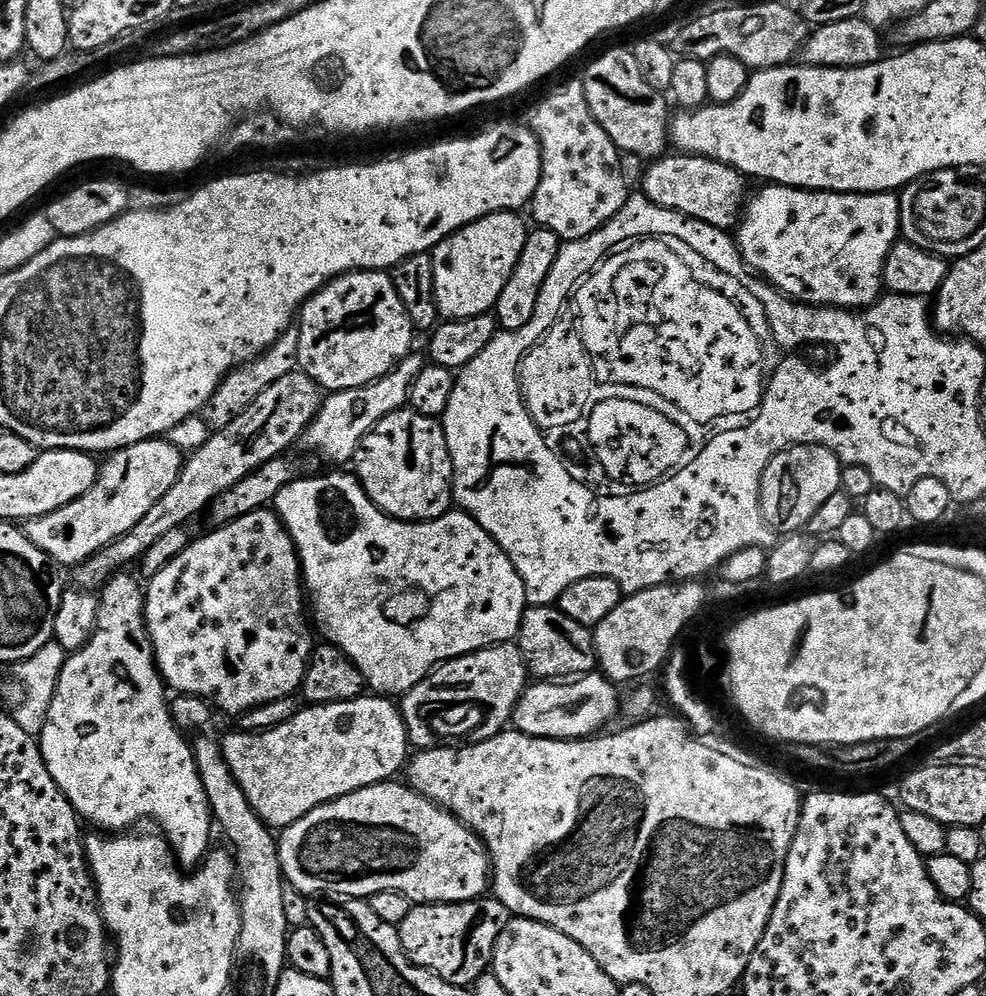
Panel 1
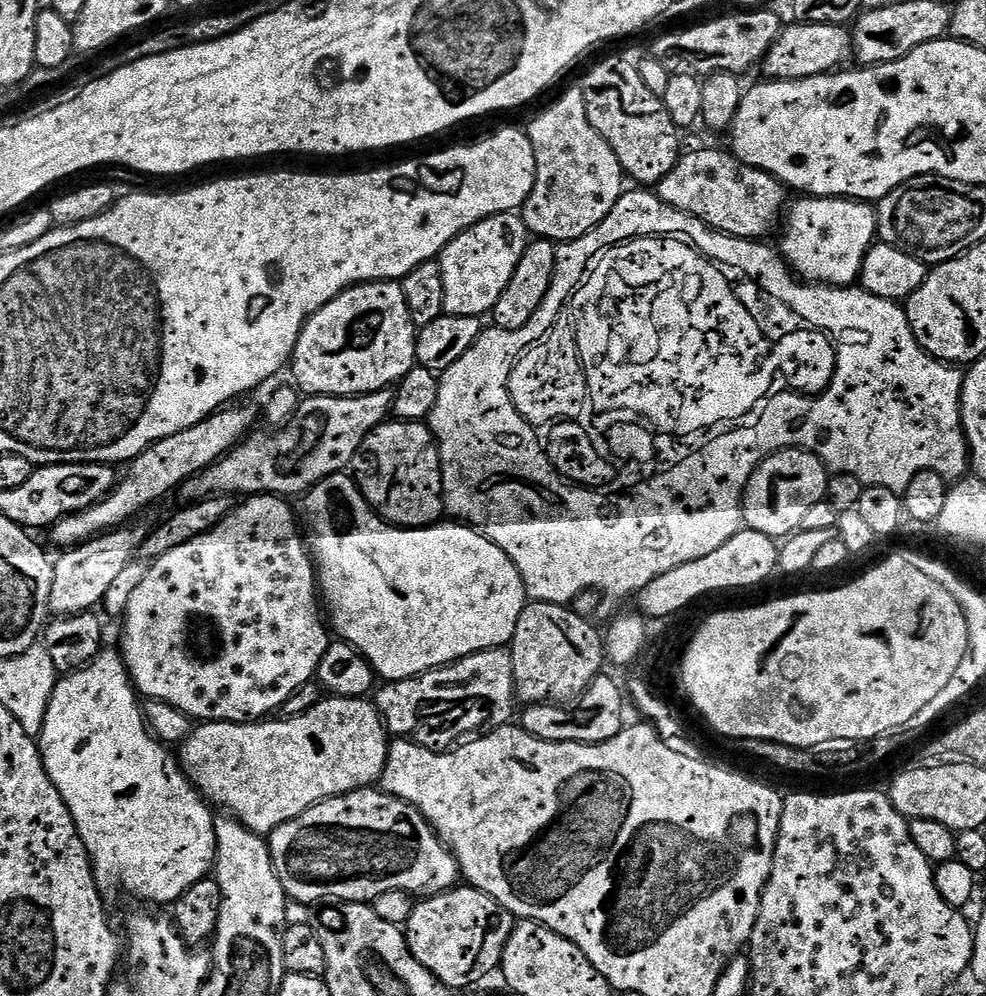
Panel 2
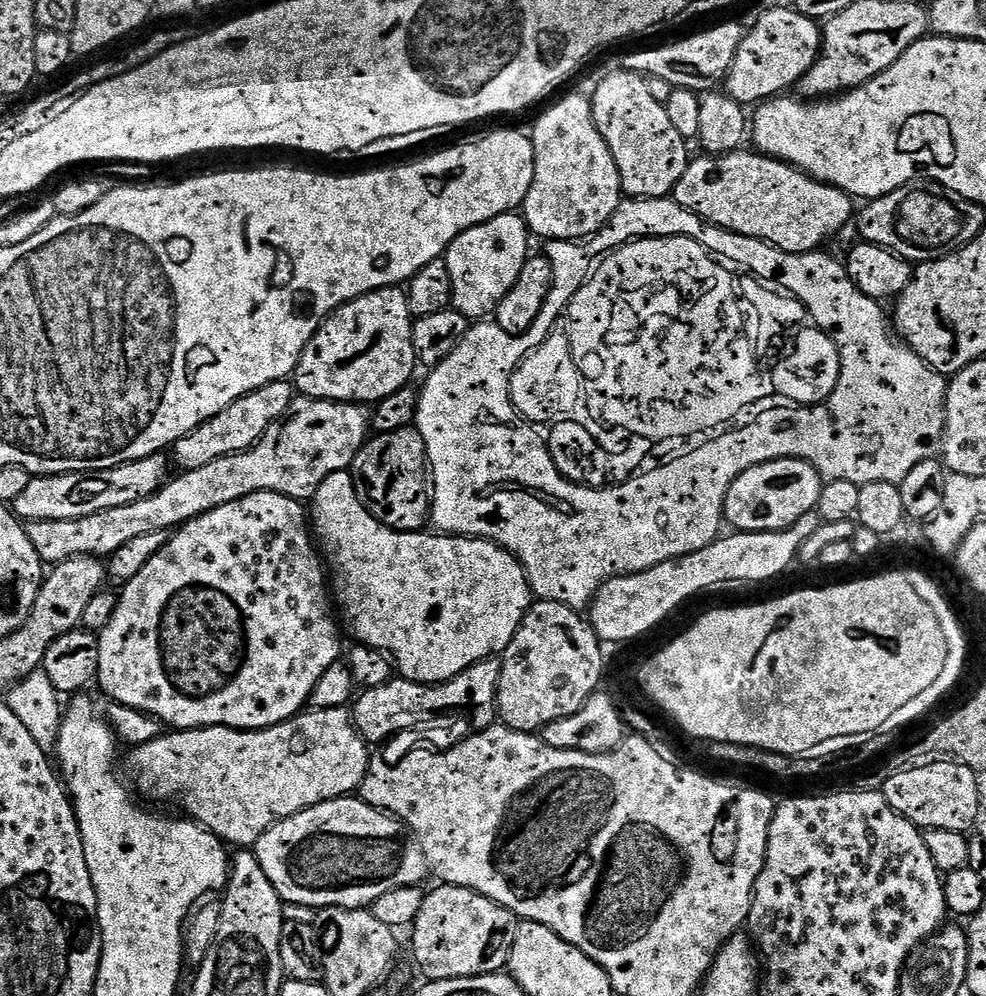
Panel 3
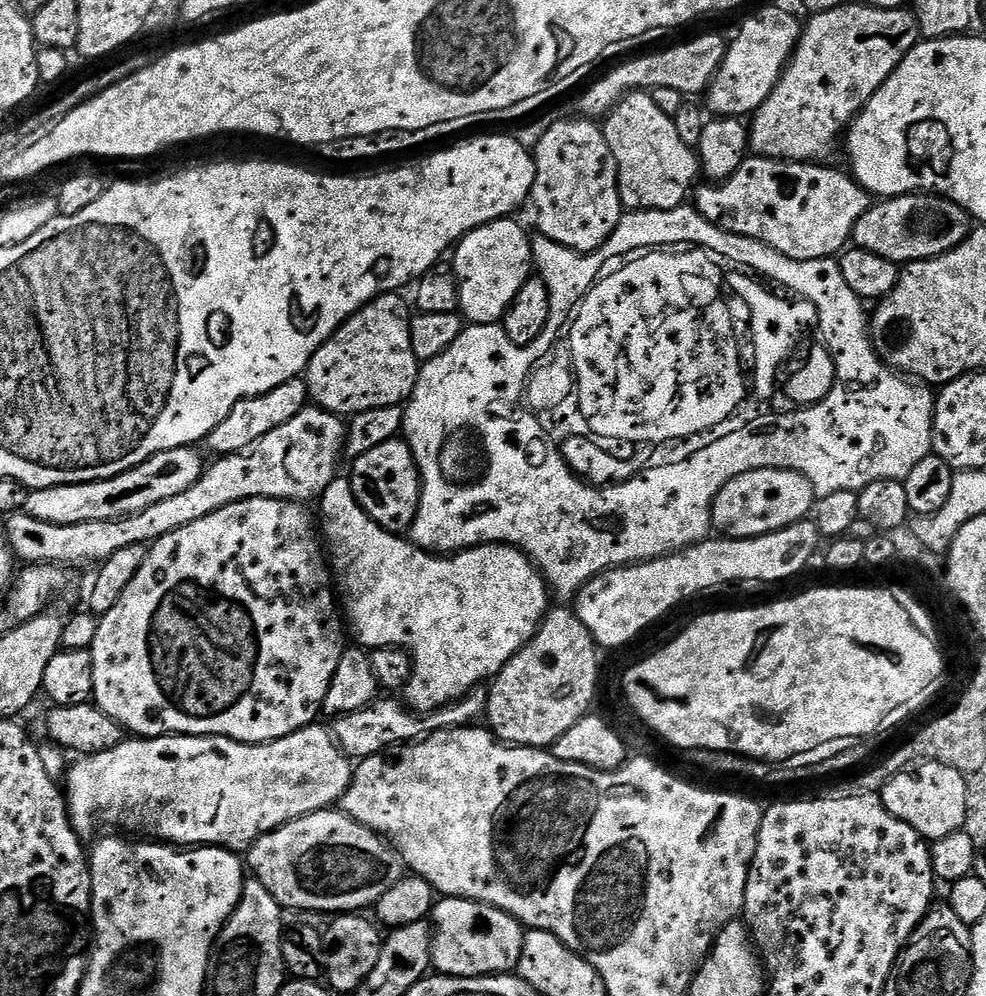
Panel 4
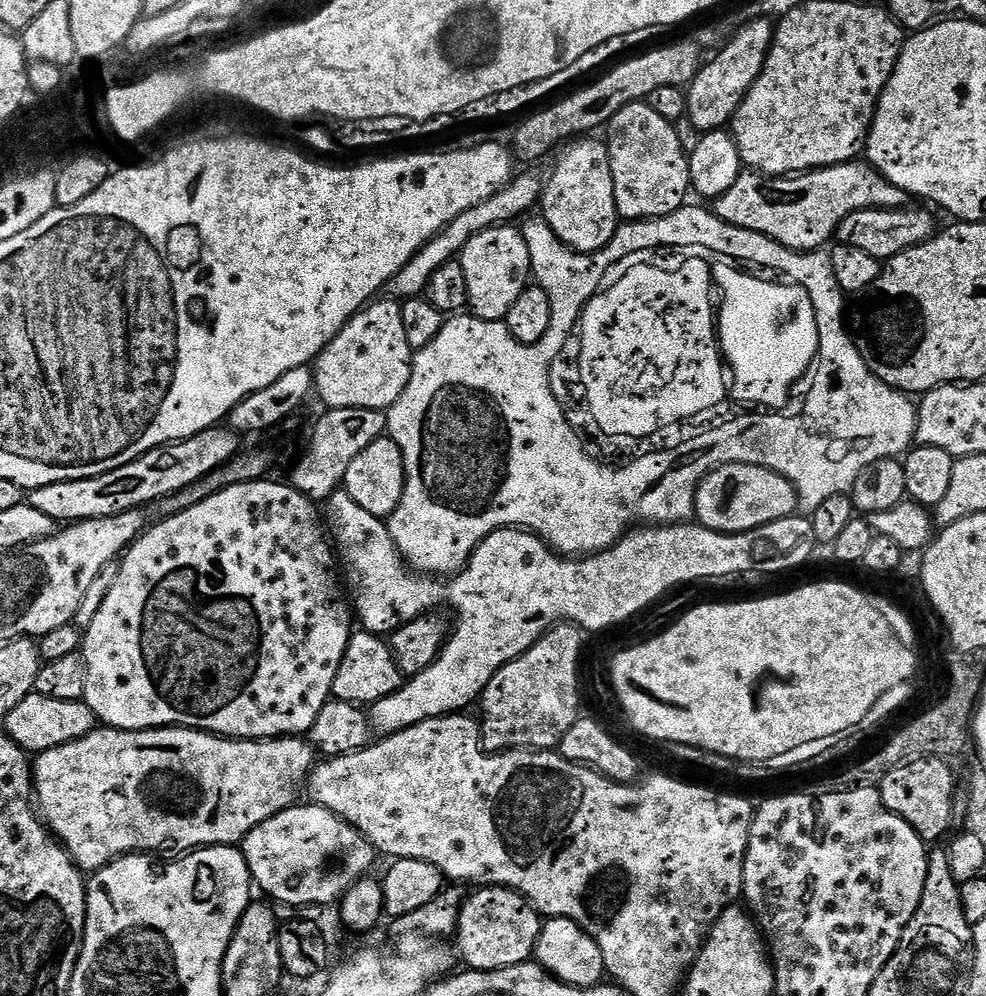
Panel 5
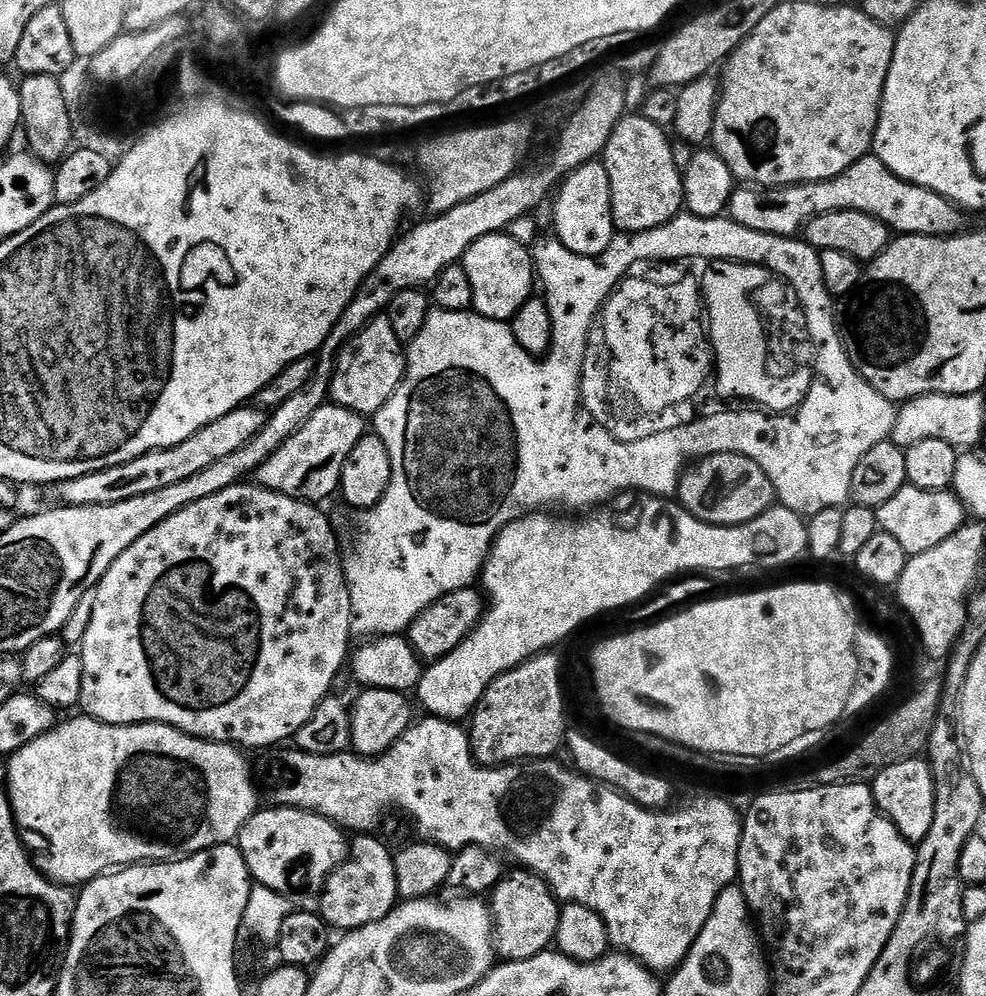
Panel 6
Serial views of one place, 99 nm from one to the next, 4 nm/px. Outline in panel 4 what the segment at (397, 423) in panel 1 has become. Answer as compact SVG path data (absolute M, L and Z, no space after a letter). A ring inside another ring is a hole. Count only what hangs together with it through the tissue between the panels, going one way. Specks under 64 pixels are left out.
M407 439L382 442L382 446L366 450L366 454L355 457L351 462L352 493L356 495L356 501L360 503L364 513L390 532L400 534L411 529L418 514L422 481L420 467L416 465L416 458Z

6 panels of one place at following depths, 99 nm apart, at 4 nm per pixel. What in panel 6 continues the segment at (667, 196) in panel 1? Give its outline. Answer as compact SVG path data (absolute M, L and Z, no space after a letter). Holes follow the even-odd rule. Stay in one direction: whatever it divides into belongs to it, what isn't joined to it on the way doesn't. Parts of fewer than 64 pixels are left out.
M874 154L862 157L840 176L813 184L790 184L786 188L740 186L728 203L727 215L746 230L758 230L771 236L795 237L818 214L838 210L858 210L876 216L893 233L906 236L955 236L965 231L965 213L951 200L929 188L898 178Z

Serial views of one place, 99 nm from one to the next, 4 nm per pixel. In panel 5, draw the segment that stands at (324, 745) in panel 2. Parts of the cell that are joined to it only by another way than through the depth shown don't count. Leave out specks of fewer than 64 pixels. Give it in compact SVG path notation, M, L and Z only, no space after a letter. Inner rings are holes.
M100 726L96 731L74 742L54 746L35 757L34 800L38 805L39 815L48 826L48 831L64 845L66 851L71 854L72 861L85 873L91 874L100 868L105 868L111 860L116 860L119 856L164 854L160 852L187 854L198 848L239 845L244 836L250 834L250 830L254 830L254 826L274 818L279 812L284 812L297 803L296 795L302 792L308 776L317 763L317 749L307 739L300 736L281 736L274 740L237 740L179 726L150 728L147 732L123 732L121 728Z

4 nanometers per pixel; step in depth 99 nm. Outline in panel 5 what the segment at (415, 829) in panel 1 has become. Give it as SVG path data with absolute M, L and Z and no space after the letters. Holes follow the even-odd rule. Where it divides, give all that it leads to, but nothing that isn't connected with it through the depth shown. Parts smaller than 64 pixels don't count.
M311 802L305 803L305 808L301 806L293 806L287 808L284 812L279 812L274 818L270 818L266 822L262 822L258 826L254 826L254 830L250 830L250 834L246 834L242 841L242 851L246 862L248 863L248 869L252 875L255 887L260 888L268 896L273 896L280 904L289 904L292 908L308 908L311 904L332 904L335 905L337 901L343 897L344 893L350 891L357 882L365 879L369 875L368 872L376 864L378 859L378 853L375 848L372 847L372 843L360 833L360 831L354 826L347 824L341 816L335 816L330 810L321 808Z

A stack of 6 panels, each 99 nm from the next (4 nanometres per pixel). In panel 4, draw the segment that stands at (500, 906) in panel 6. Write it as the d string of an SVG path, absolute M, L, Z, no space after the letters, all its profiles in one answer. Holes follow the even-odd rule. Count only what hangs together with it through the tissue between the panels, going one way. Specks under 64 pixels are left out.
M475 895L444 896L437 899L431 913L432 929L432 968L445 976L490 976L508 974L520 963L524 945L525 925L522 926L504 908L475 900Z

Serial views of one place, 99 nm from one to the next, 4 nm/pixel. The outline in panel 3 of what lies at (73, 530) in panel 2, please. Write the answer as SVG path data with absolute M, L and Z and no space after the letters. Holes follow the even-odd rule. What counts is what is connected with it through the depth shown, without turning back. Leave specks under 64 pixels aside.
M275 380L242 398L238 398L217 416L211 416L206 423L199 424L189 436L183 436L174 445L176 460L184 470L198 470L218 458L232 456L253 448L261 438L288 412L294 399L294 388L288 380Z

